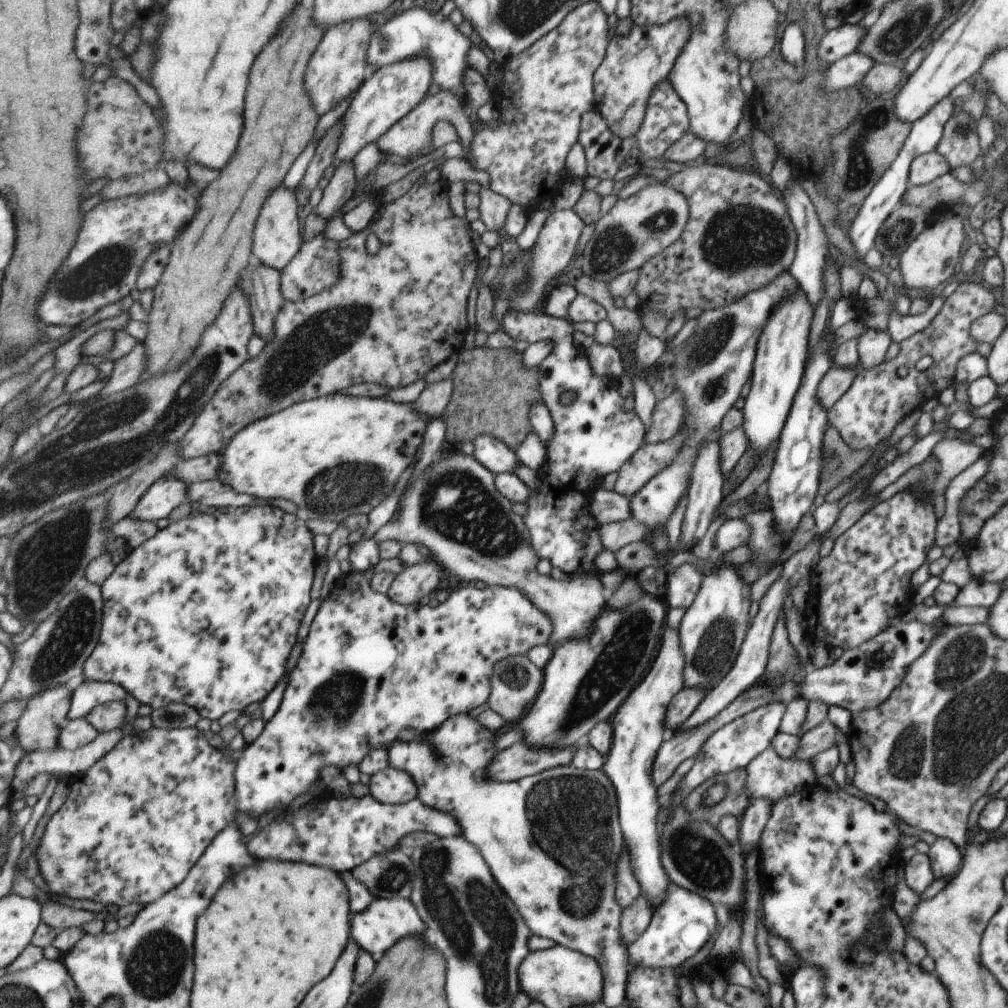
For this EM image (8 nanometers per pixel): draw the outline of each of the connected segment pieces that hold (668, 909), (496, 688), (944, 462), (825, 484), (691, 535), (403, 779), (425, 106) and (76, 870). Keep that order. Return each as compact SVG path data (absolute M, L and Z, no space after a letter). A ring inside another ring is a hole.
M670 881L668 893L662 906L653 910L652 920L647 929L628 945L628 964L630 968L676 968L702 950L708 940L716 934L716 912L708 898L690 892Z
M511 656L498 662L492 674L489 708L507 720L514 720L532 704L542 686L542 670L527 656Z
M958 438L941 440L932 449L939 460L939 471L932 483L932 494L934 494L934 510L936 517L942 518L946 510L945 492L951 480L966 470L985 452L986 449L966 443Z
M826 428L824 438L824 462L822 462L822 476L818 494L814 498L813 508L825 503L825 496L836 488L842 480L852 476L860 466L864 466L874 452L868 449L850 450L850 446L842 440L836 428Z
M712 442L712 446L700 446L694 470L692 470L691 486L688 490L688 505L681 524L680 546L683 551L691 552L694 546L704 538L710 524L714 520L714 512L724 500L722 493L722 474L718 468L718 442Z
M390 766L370 776L368 790L378 802L387 805L405 804L418 794L412 775Z
M442 90L437 94L424 98L422 104L416 106L412 109L406 117L398 122L395 126L392 126L387 130L386 134L376 141L376 146L382 154L388 154L388 156L402 156L402 158L421 157L426 156L432 151L434 151L432 145L432 127L438 120L443 120L444 122L450 122L454 125L454 128L458 130L459 138L463 148L463 155L460 158L464 160L470 160L468 154L470 154L470 142L474 138L473 128L471 127L469 116L466 115L466 108L460 104L458 96L446 90Z
M154 725L136 736L129 735L125 737L96 766L93 766L86 773L73 776L69 798L51 818L37 851L39 870L52 892L60 896L65 895L79 898L80 900L94 900L94 902L102 902L105 905L116 904L118 906L120 904L120 906L128 906L128 904L146 904L147 906L160 900L168 892L172 892L172 890L183 884L184 880L188 878L190 870L200 862L200 858L206 854L210 844L216 840L216 836L232 820L236 820L236 816L240 812L238 810L240 808L237 782L238 760L232 752L214 748L205 735L198 727L162 729Z

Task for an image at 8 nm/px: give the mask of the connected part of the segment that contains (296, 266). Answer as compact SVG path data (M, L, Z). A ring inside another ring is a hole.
M325 230L304 242L304 248L299 256L283 270L283 293L290 302L300 302L311 299L324 292L327 288L336 286L342 280L341 242L325 237Z

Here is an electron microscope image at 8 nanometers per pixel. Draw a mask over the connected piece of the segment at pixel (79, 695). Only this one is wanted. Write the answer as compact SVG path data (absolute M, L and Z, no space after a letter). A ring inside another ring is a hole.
M79 681L74 685L72 696L72 710L69 719L80 720L87 718L97 706L110 701L126 702L128 690L114 682Z

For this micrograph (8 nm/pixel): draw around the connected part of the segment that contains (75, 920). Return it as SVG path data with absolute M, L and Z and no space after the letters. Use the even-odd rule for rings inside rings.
M49 900L43 905L44 923L56 928L56 932L61 934L70 926L84 926L84 924L96 920L93 911L71 908L62 903Z

